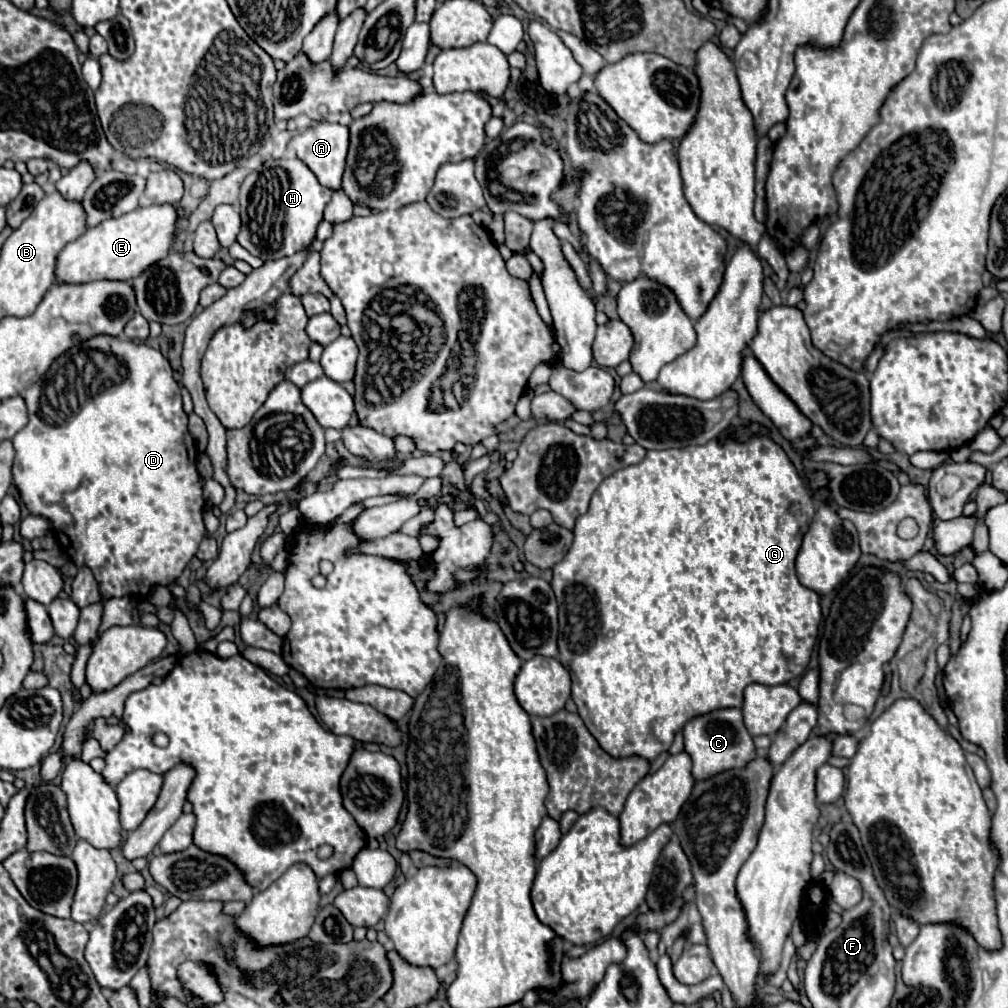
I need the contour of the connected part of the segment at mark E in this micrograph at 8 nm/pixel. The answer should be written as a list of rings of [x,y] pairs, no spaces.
[[[153,204],[147,208],[135,208],[129,214],[109,218],[107,222],[101,222],[95,228],[87,228],[87,232],[81,238],[67,244],[57,258],[57,280],[63,282],[91,282],[99,278],[133,280],[139,274],[143,274],[149,266],[163,260],[171,252],[175,238],[177,238],[177,210],[173,204]]]

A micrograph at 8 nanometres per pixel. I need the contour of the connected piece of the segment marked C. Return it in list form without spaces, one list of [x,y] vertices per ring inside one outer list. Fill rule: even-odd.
[[[739,708],[713,710],[709,714],[693,718],[683,728],[683,736],[685,736],[685,752],[693,760],[693,778],[695,780],[707,780],[725,770],[743,768],[749,760],[753,760],[757,756],[753,736],[747,732],[745,722],[743,722],[743,712]]]

